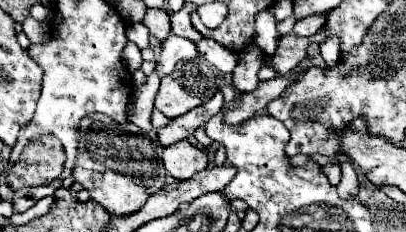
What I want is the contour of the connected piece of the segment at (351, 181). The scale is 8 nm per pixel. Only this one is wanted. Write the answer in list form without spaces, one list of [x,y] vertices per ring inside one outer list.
[[[340,162],[340,168],[342,168],[342,178],[340,178],[340,184],[336,186],[340,196],[348,198],[352,194],[358,194],[358,174],[356,174],[356,168],[352,166],[352,162]]]

